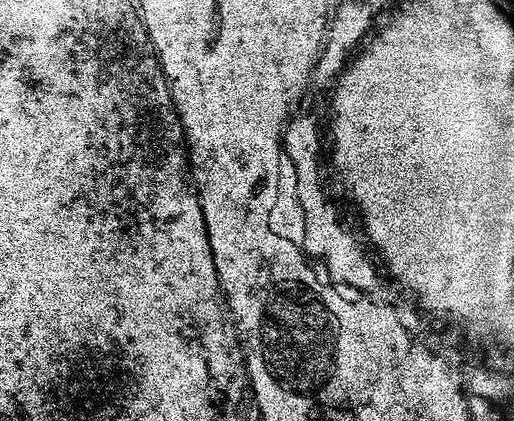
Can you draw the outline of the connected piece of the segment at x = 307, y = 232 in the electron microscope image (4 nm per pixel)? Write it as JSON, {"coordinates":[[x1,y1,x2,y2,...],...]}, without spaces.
{"coordinates":[[287,156,287,163,292,167,292,176,296,179,296,204,300,207,300,216,304,219,304,240,302,247,309,261,321,260,328,271,327,279,333,285,345,289,357,288,357,293,370,294,374,288,372,264,360,249,352,232,340,221,340,212,328,201,324,188,320,185,322,164,312,164,312,156]]}

